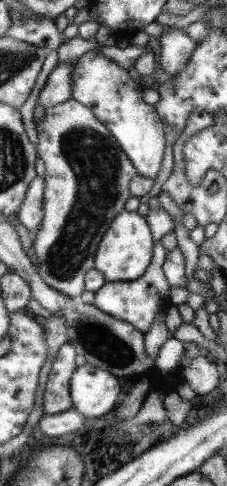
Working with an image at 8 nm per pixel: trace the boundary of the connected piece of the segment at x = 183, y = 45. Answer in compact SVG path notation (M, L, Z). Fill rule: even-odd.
M165 27L165 29L170 30L159 39L161 47L159 63L163 71L175 75L188 66L197 44L183 32L183 29L174 27Z

